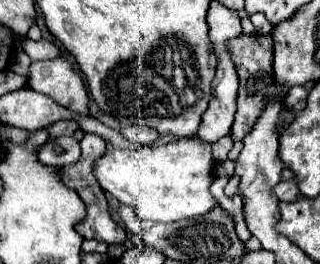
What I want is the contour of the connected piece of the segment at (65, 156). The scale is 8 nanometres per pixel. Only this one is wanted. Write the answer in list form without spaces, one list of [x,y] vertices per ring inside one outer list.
[[[72,136],[54,138],[40,150],[38,158],[48,166],[68,166],[80,158],[80,144]]]

